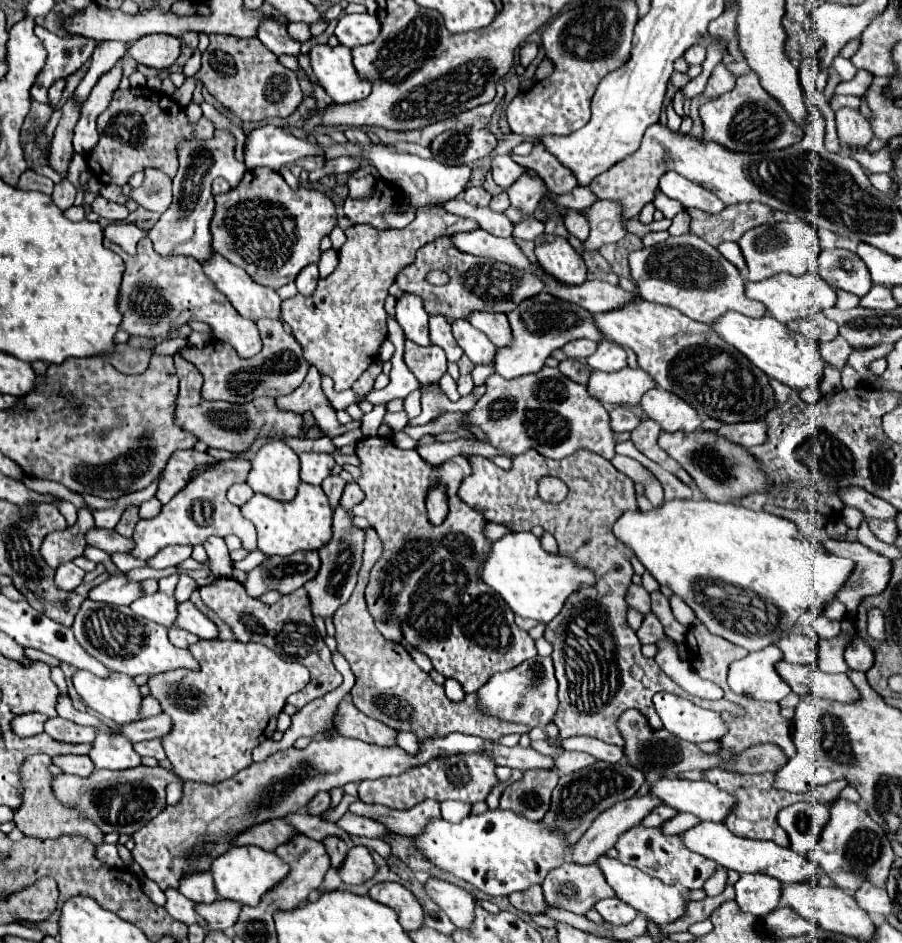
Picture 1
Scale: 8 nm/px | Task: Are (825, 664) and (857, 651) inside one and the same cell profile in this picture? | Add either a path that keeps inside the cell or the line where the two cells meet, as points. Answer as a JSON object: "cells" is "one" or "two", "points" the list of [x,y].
{"cells":"two","points":[[851,669],[844,660],[844,652],[846,651],[846,648],[853,642],[854,634]]}

